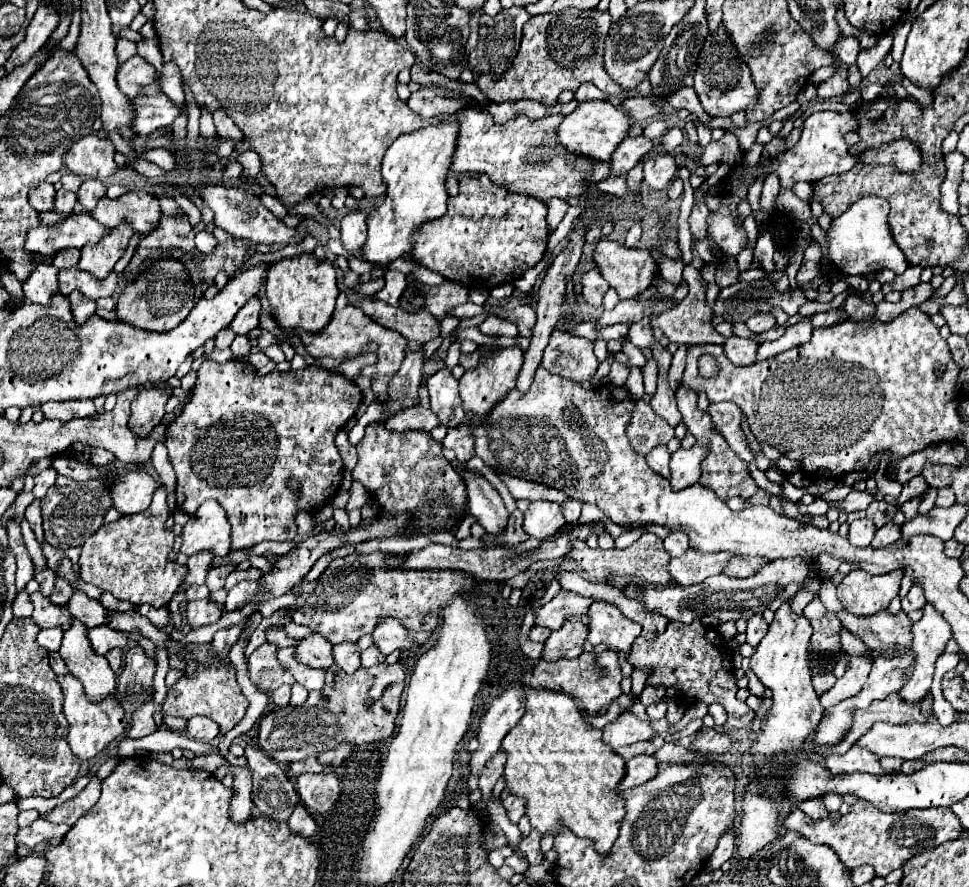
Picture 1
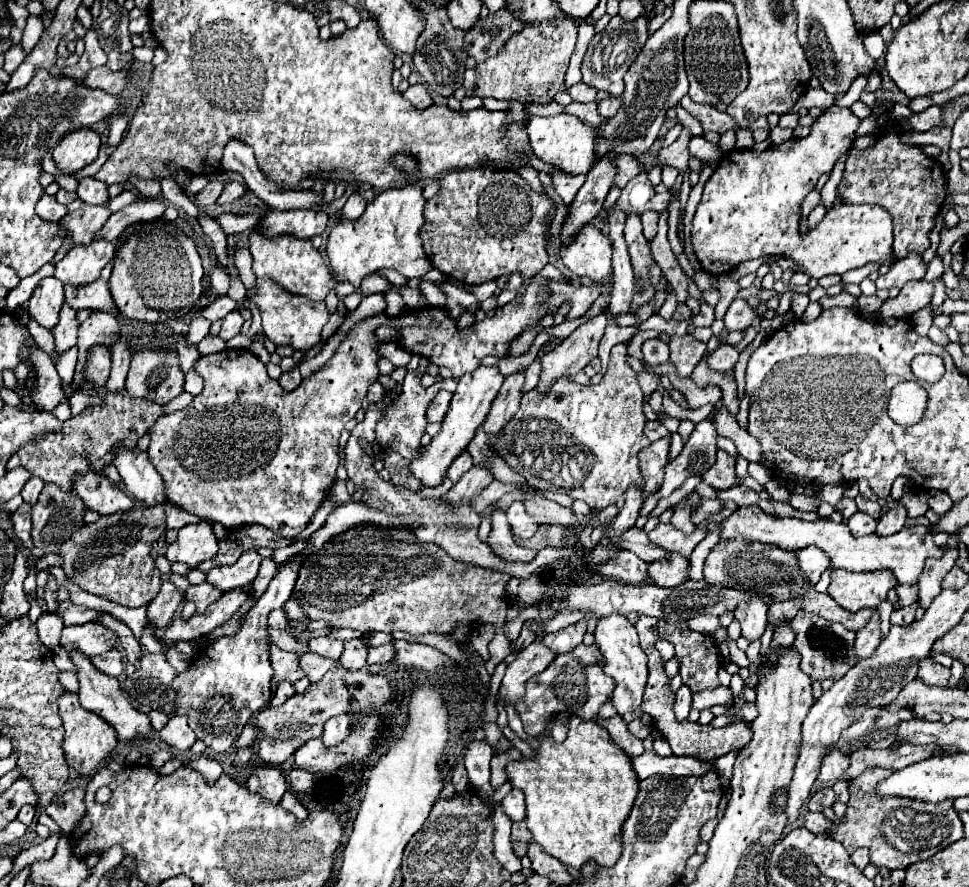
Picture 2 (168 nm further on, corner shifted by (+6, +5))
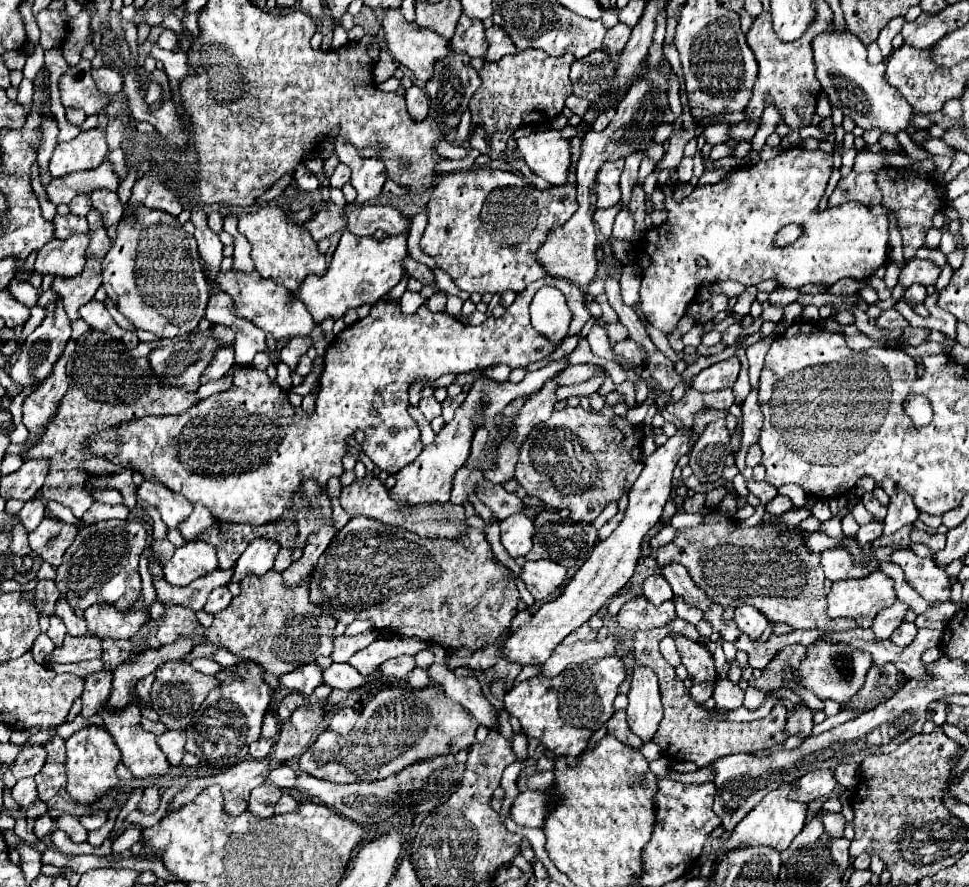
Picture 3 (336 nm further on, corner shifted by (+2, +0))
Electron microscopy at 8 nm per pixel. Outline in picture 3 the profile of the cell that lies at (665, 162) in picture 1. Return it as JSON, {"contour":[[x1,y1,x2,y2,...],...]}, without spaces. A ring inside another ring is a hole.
{"contour":[[624,159,606,161,602,169,598,169,598,181,594,185,596,193,596,209,608,209,620,201,620,173,624,169]]}

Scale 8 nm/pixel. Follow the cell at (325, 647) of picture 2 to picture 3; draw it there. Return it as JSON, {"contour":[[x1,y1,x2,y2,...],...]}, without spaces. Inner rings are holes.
{"contour":[[364,631,360,635,342,635,334,639,334,653,332,659,336,663,346,663,356,651,366,649,378,637,376,631]]}

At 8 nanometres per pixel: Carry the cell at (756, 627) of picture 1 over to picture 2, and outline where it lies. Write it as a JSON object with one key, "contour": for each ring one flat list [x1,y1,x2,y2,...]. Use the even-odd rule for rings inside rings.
{"contour":[[752,600,752,602,740,602,734,618,742,626,742,636,746,640,758,640,766,628,766,610,768,606,762,600]]}

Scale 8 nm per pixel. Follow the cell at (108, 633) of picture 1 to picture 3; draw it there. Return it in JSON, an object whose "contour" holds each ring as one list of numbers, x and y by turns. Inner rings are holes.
{"contour":[[66,635,64,643,56,647,50,655,50,661,54,663,78,663,78,661,90,661,100,657,100,639,90,635,90,637,72,637]]}

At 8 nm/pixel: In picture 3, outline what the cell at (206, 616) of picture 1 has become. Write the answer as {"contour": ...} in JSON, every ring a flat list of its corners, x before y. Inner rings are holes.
{"contour":[[218,587,218,589,214,589,214,591,210,593,204,611,216,615,216,613,220,613,222,609,226,609,226,607,230,605,230,601,232,601,232,595,230,595,228,587]]}

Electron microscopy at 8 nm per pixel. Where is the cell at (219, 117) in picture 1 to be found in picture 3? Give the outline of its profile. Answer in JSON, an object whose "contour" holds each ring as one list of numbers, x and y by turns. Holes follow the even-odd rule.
{"contour":[[346,205,344,217,348,219,348,229,354,235,374,235,378,229,382,229,388,235,408,233,410,231,410,217,402,215,394,207,382,207,382,205]]}

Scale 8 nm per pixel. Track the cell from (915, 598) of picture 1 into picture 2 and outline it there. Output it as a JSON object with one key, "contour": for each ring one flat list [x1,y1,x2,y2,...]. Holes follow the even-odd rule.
{"contour":[[914,602,912,606,904,606,900,610,894,610,892,616,890,616,890,622,892,624,898,624,898,626,904,626,904,624,910,624,914,620,914,612,918,608,918,602]]}

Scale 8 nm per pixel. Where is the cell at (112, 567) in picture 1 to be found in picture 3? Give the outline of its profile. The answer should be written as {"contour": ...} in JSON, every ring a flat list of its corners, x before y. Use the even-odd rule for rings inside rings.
{"contour":[[114,519,114,521,82,527,80,533,76,535,74,543,66,549,62,565,56,569,56,587,66,597,66,601,70,603,72,609,84,611,94,603,110,603,116,609,132,609,134,601,142,593,138,561,140,561,140,555,146,547,146,539,148,539,148,529,140,521,116,521]]}

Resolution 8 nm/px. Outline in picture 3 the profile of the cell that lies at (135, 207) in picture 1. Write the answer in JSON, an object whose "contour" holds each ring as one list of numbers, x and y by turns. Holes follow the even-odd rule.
{"contour":[[72,235,66,241,54,239,46,243,36,257,34,273,52,277,76,277,84,269,84,253,90,243,90,235]]}

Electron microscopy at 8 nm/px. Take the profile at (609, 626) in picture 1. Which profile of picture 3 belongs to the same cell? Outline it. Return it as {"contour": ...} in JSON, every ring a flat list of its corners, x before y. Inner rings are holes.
{"contour":[[634,667,632,689,628,693,626,721,632,733,636,733,642,743,652,741,660,719,662,719,662,701,658,691,658,679,648,667]]}

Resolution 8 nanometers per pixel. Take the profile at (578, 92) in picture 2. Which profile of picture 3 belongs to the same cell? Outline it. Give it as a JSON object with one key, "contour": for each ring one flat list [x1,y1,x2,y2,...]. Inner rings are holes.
{"contour":[[570,95,570,97,566,99,566,107,568,107,574,115,582,117,582,115,588,111,588,101,586,101,586,99,578,99,576,95]]}

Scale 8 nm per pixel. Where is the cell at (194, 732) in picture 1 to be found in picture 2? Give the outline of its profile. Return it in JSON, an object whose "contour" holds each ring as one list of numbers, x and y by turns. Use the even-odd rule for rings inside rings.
{"contour":[[172,716,160,730,160,738,178,750,188,750,196,742,196,734,188,726,188,716]]}

